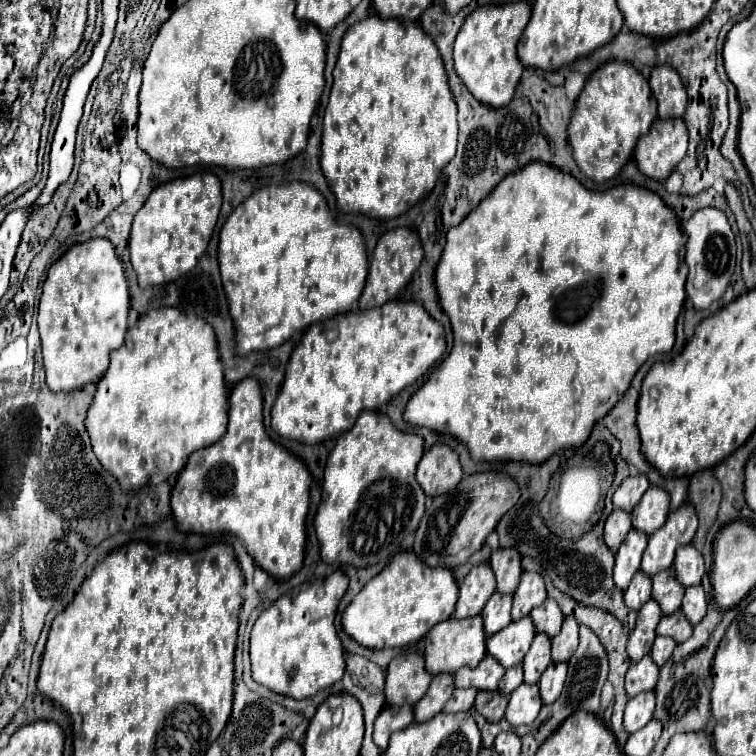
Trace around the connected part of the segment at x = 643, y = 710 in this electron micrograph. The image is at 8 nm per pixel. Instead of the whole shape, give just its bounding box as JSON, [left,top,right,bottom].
[623,691,655,733]

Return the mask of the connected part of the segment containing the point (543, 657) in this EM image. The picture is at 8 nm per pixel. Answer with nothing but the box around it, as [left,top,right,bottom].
[523,633,551,685]

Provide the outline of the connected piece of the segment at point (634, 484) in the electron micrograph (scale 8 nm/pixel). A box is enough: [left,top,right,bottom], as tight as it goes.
[613,473,649,511]

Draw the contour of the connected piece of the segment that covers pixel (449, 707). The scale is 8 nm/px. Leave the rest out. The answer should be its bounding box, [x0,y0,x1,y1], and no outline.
[445,687,477,713]

